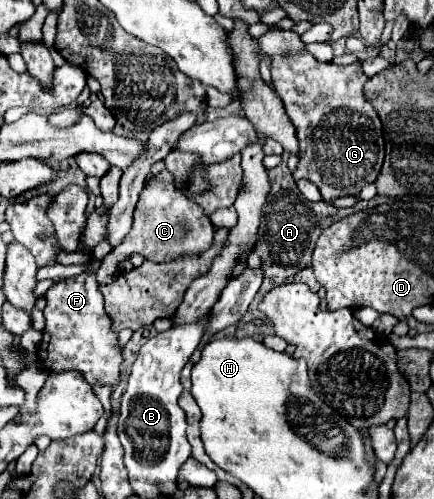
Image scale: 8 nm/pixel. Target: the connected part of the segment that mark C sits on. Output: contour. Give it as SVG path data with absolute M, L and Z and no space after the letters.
M162 171L160 175L146 181L140 193L138 205L134 209L132 229L124 237L124 241L100 261L100 267L96 273L98 281L110 283L114 277L118 277L120 263L128 261L134 253L154 263L170 261L182 253L202 253L212 245L212 235L214 235L214 227L208 215L204 213L204 209L196 201L190 201L188 197L184 197L184 193L174 187L172 173Z

